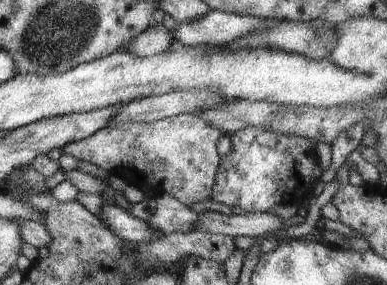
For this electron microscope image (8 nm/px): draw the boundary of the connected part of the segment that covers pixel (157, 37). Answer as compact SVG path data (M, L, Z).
M153 23L143 33L128 41L126 51L137 57L151 57L157 53L165 52L173 47L171 30L162 24Z

